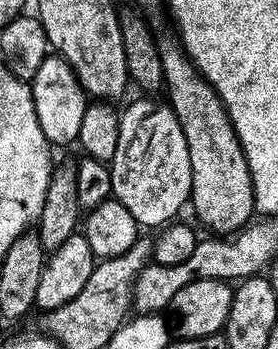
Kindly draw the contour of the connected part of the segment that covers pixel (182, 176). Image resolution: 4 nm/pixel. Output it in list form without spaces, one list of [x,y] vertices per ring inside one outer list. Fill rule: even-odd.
[[[161,99],[141,100],[145,101],[133,101],[120,110],[119,148],[111,162],[113,197],[131,211],[138,226],[161,227],[172,222],[190,200],[191,155],[172,107]]]

